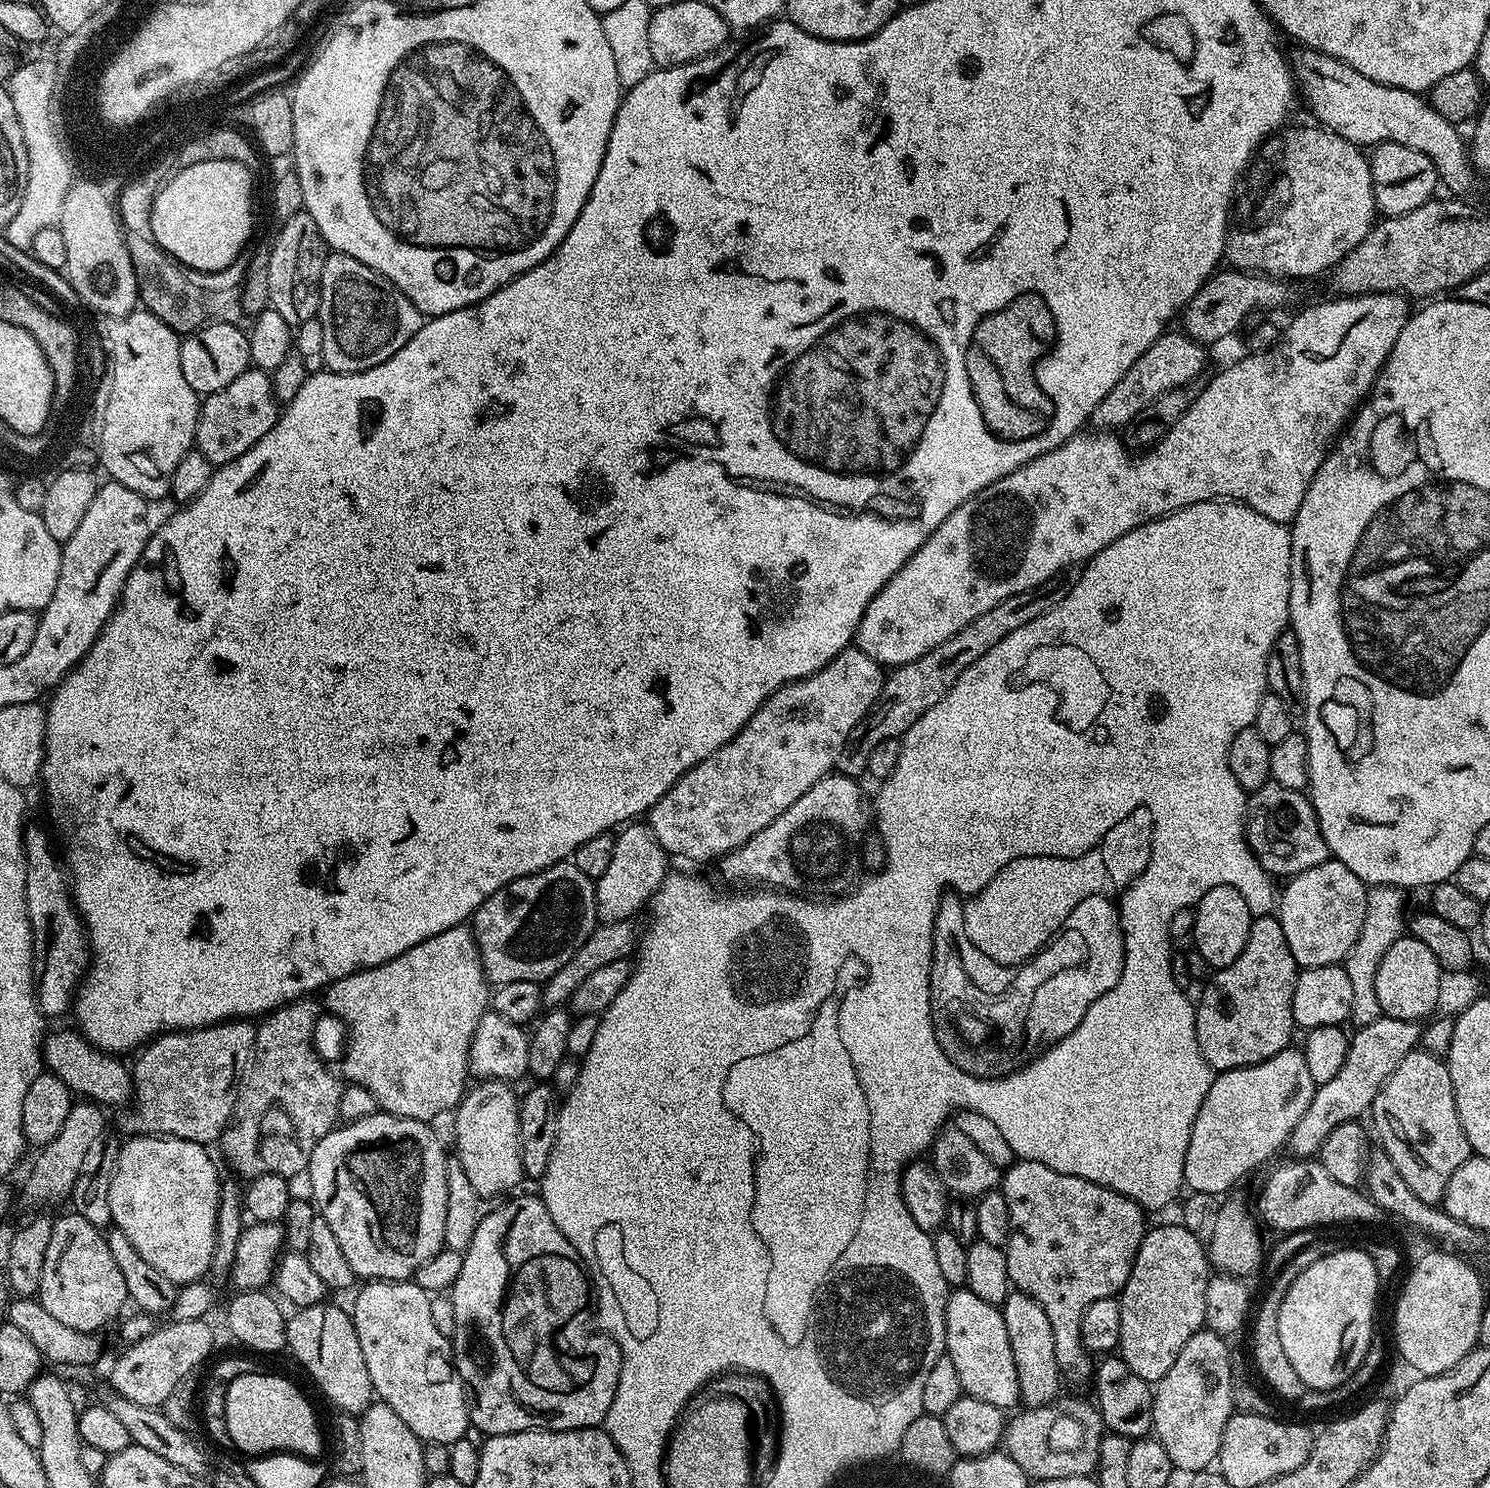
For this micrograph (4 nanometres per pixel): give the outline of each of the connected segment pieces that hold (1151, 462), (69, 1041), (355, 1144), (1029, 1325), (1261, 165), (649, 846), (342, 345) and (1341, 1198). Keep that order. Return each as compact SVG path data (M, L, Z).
M1367 292L1364 296L1340 296L1332 299L1336 300L1324 300L1321 304L1312 304L1309 308L1302 309L1293 318L1292 325L1281 331L1280 339L1267 352L1252 352L1241 360L1234 361L1229 368L1222 369L1208 385L1205 383L1201 387L1190 410L1186 410L1182 418L1178 418L1176 425L1147 450L1133 454L1126 447L1125 441L1120 441L1116 437L1119 435L1112 430L1084 430L1062 442L1062 446L1026 462L1026 466L998 478L993 484L962 502L962 506L958 506L958 510L954 510L954 514L950 514L950 518L946 518L946 522L942 522L942 526L938 526L938 530L934 530L934 534L926 538L926 542L905 562L902 570L898 570L898 574L894 574L894 578L890 578L890 582L886 582L886 586L882 586L882 590L874 594L870 606L866 606L866 614L862 614L862 622L858 622L855 647L860 648L862 654L870 654L874 662L889 669L898 668L906 662L914 662L922 658L922 654L934 650L934 646L942 646L942 642L958 634L962 626L970 626L974 618L986 614L986 610L998 606L998 602L1006 602L1006 598L1046 582L1046 578L1063 568L1083 565L1106 546L1110 546L1110 542L1122 538L1122 534L1142 526L1148 520L1161 520L1163 516L1169 516L1172 512L1198 502L1239 502L1247 508L1253 508L1258 514L1266 514L1266 518L1274 522L1291 525L1298 514L1298 506L1302 506L1302 498L1306 498L1306 490L1310 490L1310 482L1314 482L1314 474L1318 474L1322 462L1332 451L1338 437L1345 431L1346 425L1356 415L1360 405L1369 399L1376 377L1384 369L1390 350L1394 350L1394 342L1398 342L1398 334L1402 334L1402 326L1406 326L1410 315L1409 301L1399 292Z
M64 1028L61 1032L49 1031L45 1035L42 1045L43 1067L58 1077L77 1097L87 1098L109 1109L123 1109L132 1099L132 1074L129 1065L124 1065L120 1061L123 1059L115 1055L101 1052L85 1036L81 1036L79 1031L69 1028Z
M377 1110L372 1116L361 1120L341 1123L314 1146L314 1154L306 1169L308 1184L312 1187L310 1193L317 1213L330 1225L338 1238L338 1246L342 1246L342 1254L346 1254L346 1262L350 1262L350 1270L354 1270L357 1278L364 1282L373 1280L407 1280L416 1275L418 1266L426 1262L435 1252L444 1247L444 1227L446 1226L446 1174L448 1173L449 1157L444 1156L444 1148L438 1137L432 1133L433 1125L422 1120L411 1120L401 1116L392 1116L389 1112Z
M1012 1290L1004 1300L1002 1311L1006 1322L1006 1334L1010 1338L1010 1351L1014 1353L1014 1366L1018 1370L1021 1401L1030 1408L1053 1403L1062 1392L1062 1373L1058 1366L1058 1354L1054 1354L1054 1329L1050 1326L1050 1318L1046 1318L1046 1310L1042 1310L1042 1306L1038 1306L1038 1302L1034 1302L1034 1298L1030 1298L1024 1292Z
M1323 126L1316 128L1291 128L1285 127L1279 134L1273 135L1271 139L1263 145L1264 160L1257 159L1249 167L1242 180L1242 187L1234 197L1234 219L1231 221L1228 230L1228 240L1224 244L1224 254L1233 269L1249 274L1263 274L1265 276L1275 276L1277 278L1289 278L1288 276L1320 276L1331 273L1333 266L1342 262L1362 238L1371 230L1374 221L1377 219L1376 211L1376 185L1372 175L1372 165L1369 157L1364 156L1357 145L1351 144L1346 138L1342 138L1337 132L1330 132Z
M632 822L621 827L615 833L614 854L606 874L595 881L596 886L596 919L599 923L609 924L619 920L631 920L640 907L647 905L660 888L664 877L669 875L670 857L656 841L647 823Z
M332 252L322 266L318 319L322 322L324 366L330 372L361 372L386 362L426 322L387 278L341 252Z
M1288 1158L1285 1164L1278 1165L1265 1178L1256 1208L1259 1219L1280 1232L1300 1232L1323 1224L1372 1224L1382 1216L1382 1209L1359 1187L1334 1182L1316 1158Z

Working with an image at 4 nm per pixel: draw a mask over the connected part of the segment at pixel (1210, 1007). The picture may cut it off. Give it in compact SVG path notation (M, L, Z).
M1275 915L1260 916L1253 919L1250 926L1250 938L1246 938L1246 946L1230 966L1213 971L1208 985L1204 988L1200 1000L1196 1004L1196 1037L1201 1054L1206 1062L1217 1073L1230 1071L1232 1068L1250 1067L1270 1059L1283 1048L1293 1043L1292 1032L1292 999L1298 967L1290 945Z

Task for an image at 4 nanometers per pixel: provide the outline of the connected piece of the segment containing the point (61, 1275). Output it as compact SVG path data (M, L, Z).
M75 1214L55 1217L50 1246L46 1246L46 1262L42 1262L38 1299L46 1314L58 1318L62 1326L79 1332L99 1333L100 1328L125 1311L124 1304L129 1303L126 1281L114 1263L114 1254L110 1254L110 1246L101 1229Z

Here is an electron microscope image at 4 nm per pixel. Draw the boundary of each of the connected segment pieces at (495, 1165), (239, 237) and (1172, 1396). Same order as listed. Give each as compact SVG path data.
M480 1080L477 1085L477 1088L469 1087L465 1091L463 1100L454 1109L454 1117L456 1116L454 1156L459 1160L462 1170L466 1170L466 1178L470 1178L470 1183L474 1186L474 1190L478 1190L478 1194L503 1197L516 1190L511 1190L511 1188L518 1187L520 1180L525 1179L520 1149L520 1127L518 1126L520 1102L517 1093L512 1093L511 1083L502 1080Z
M198 162L189 164L188 168L177 174L168 184L163 185L152 204L152 224L154 238L161 244L165 250L174 257L175 260L181 260L186 266L196 268L200 272L220 272L226 266L230 266L235 260L241 259L240 251L244 248L244 243L248 240L248 235L252 232L252 176L249 165L239 164L238 162Z
M1207 1330L1193 1334L1168 1373L1155 1381L1152 1394L1152 1432L1166 1446L1173 1468L1202 1471L1217 1463L1222 1430L1234 1414L1229 1341Z

